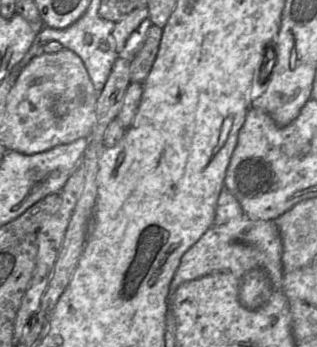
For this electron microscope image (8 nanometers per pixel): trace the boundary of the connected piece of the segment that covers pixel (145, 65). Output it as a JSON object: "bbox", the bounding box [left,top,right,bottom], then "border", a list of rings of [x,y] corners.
{"bbox":[131,24,163,83],"border":[[[154,24],[148,29],[143,47],[131,60],[131,82],[143,83],[147,78],[159,50],[162,31],[163,29]]]}

